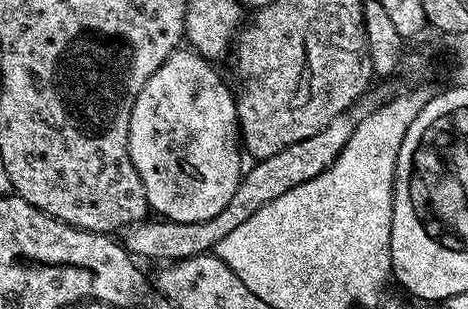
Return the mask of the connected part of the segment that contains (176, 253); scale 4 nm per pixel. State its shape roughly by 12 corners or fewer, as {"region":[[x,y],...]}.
{"region":[[358,115],[242,173],[211,220],[146,220],[123,245],[178,262],[208,254],[283,192],[315,180],[351,140]]}

